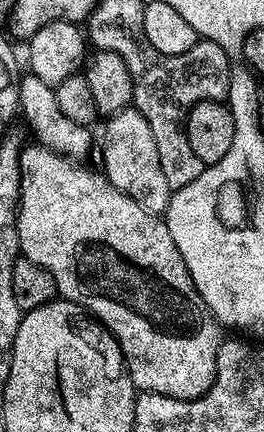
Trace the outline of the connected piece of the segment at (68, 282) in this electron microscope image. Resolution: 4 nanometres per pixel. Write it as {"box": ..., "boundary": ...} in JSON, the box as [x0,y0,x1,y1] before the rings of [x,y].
{"box":[16,145,224,399],"boundary":[[[23,145],[18,155],[18,164],[22,170],[22,185],[18,189],[16,221],[18,224],[18,249],[21,257],[32,260],[32,264],[40,264],[40,268],[44,268],[44,272],[52,272],[52,280],[56,280],[59,295],[65,301],[81,306],[87,314],[93,316],[109,330],[122,350],[122,361],[126,364],[126,373],[129,374],[139,391],[184,399],[198,398],[201,394],[206,394],[214,382],[216,356],[220,344],[224,341],[224,330],[214,318],[213,312],[201,299],[200,292],[197,291],[196,284],[193,283],[192,276],[189,275],[188,268],[185,267],[184,259],[180,256],[180,249],[176,248],[176,243],[172,240],[172,233],[168,230],[165,220],[159,215],[144,212],[144,208],[140,208],[140,204],[136,204],[136,200],[124,196],[124,192],[117,190],[107,180],[105,173],[99,172],[97,169],[95,169],[96,171],[89,170],[85,166],[87,164],[85,161],[67,158],[65,154],[58,154],[46,146]]]}

